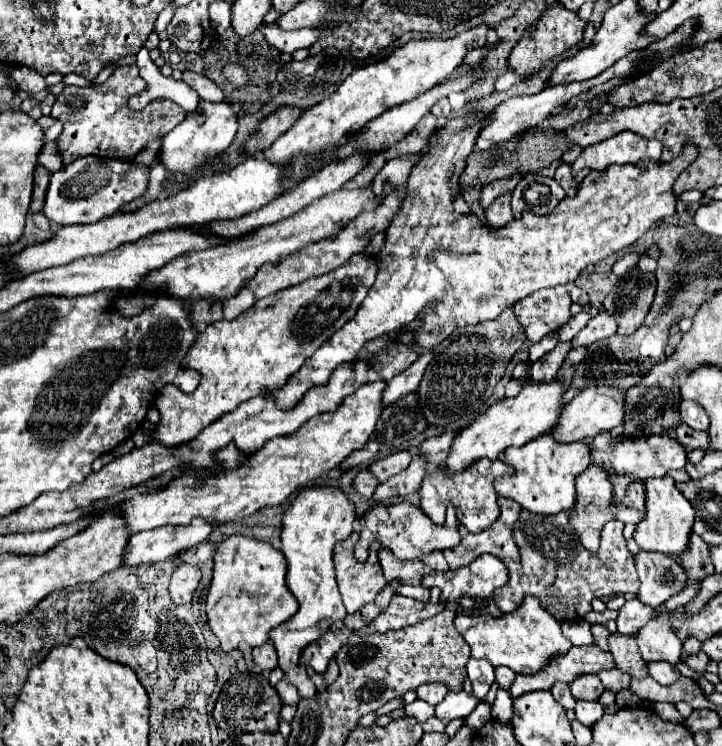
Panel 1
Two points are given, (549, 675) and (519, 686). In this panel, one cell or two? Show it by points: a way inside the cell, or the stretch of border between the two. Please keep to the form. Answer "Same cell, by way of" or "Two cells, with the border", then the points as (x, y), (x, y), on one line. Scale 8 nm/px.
Same cell, by way of (535, 682)

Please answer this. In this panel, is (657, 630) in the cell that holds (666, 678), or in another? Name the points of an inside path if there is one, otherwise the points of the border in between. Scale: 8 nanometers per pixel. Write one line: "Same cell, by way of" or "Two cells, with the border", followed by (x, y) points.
Two cells, with the border (647, 663), (655, 661), (666, 661), (667, 663), (672, 664), (672, 666), (675, 666), (681, 675)

